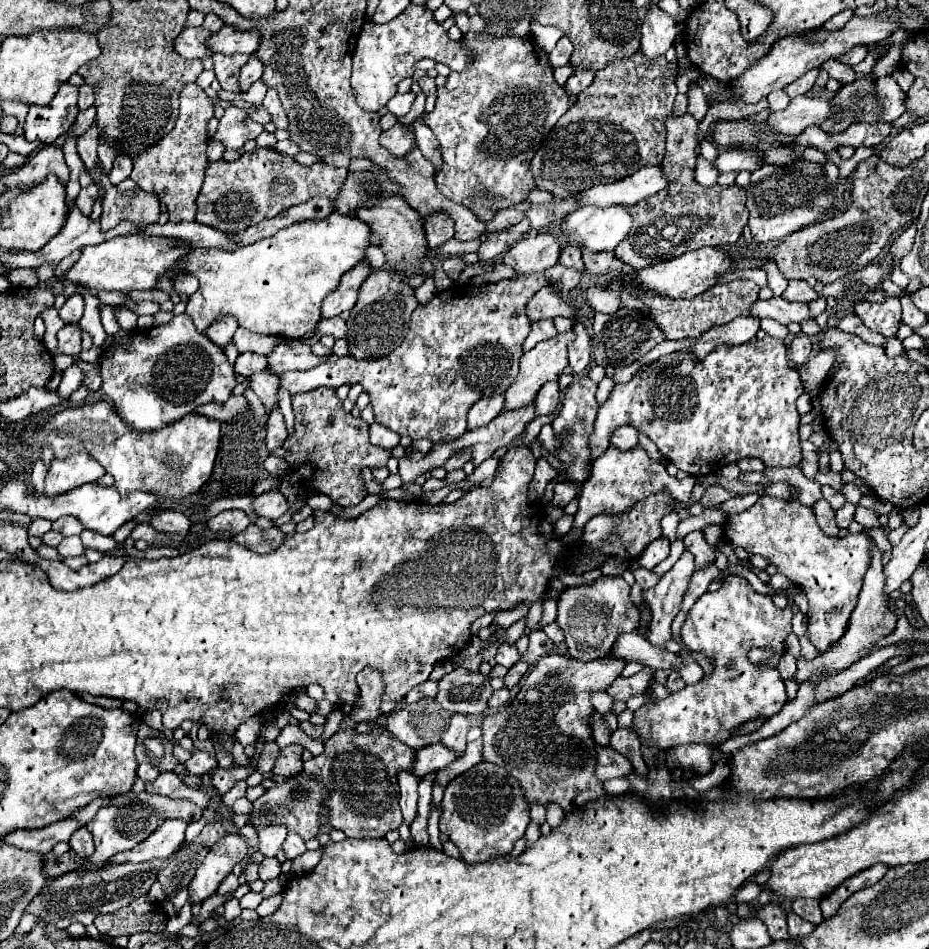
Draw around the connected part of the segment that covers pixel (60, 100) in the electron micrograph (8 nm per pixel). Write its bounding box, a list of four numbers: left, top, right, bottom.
[24,83,78,145]

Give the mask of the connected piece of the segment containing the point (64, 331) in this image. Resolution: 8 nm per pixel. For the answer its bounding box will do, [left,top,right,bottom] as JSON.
[56,325,82,357]

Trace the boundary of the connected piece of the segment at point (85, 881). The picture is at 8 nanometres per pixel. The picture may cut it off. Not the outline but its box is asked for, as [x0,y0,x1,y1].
[26,859,164,929]

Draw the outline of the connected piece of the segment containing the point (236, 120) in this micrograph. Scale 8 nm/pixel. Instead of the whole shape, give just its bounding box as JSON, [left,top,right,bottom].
[212,107,264,149]

